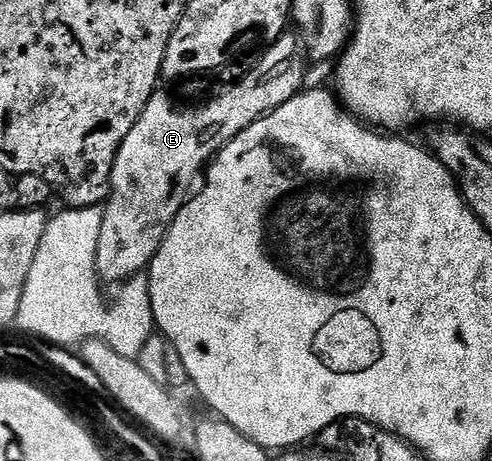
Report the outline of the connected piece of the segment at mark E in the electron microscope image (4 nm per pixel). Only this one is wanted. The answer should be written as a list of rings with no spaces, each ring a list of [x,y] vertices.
[[[297,32],[283,33],[281,39],[273,42],[263,53],[266,54],[259,59],[258,66],[239,85],[224,90],[219,97],[214,97],[203,105],[181,109],[168,94],[162,93],[163,91],[154,92],[152,99],[148,99],[140,119],[136,119],[132,131],[124,135],[124,143],[120,143],[120,151],[116,151],[112,167],[110,195],[106,198],[102,209],[96,255],[98,275],[103,282],[125,283],[130,278],[139,276],[158,254],[171,223],[176,219],[178,212],[186,206],[192,190],[199,184],[200,178],[205,174],[210,162],[217,157],[218,152],[229,141],[236,139],[240,131],[252,127],[252,123],[256,123],[261,117],[267,117],[269,113],[276,111],[276,107],[288,103],[288,99],[303,92],[302,80],[306,77],[308,54],[304,48],[303,38]]]

